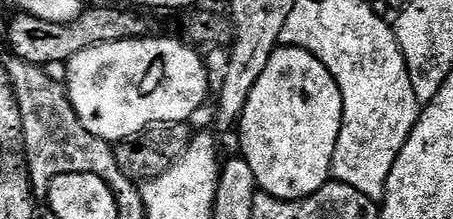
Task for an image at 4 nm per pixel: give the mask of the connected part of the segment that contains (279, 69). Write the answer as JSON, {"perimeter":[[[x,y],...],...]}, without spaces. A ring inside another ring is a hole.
{"perimeter":[[[280,47],[273,52],[266,63],[266,71],[258,75],[250,95],[244,100],[244,107],[238,117],[240,129],[239,152],[244,162],[254,171],[257,186],[271,197],[283,201],[300,201],[309,197],[332,177],[332,160],[334,147],[338,143],[338,135],[342,127],[343,99],[336,97],[338,83],[326,71],[326,67],[314,55],[305,49],[289,49]]]}

